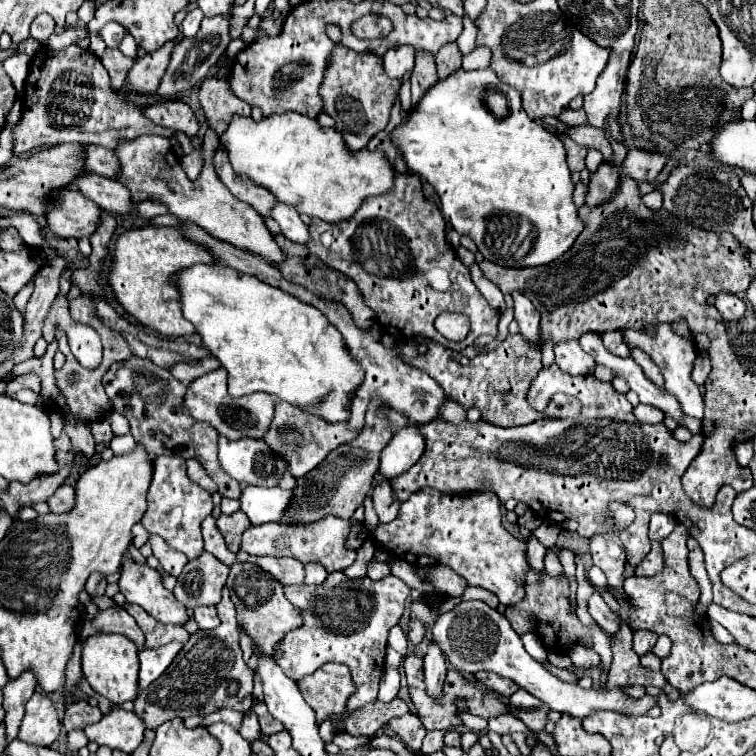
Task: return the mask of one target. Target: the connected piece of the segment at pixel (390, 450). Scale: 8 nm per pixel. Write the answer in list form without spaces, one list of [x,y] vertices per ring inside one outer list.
[[[416,425],[396,429],[392,441],[382,451],[380,473],[386,479],[394,479],[400,473],[406,473],[412,465],[418,463],[424,449],[426,441],[424,435],[416,429]]]

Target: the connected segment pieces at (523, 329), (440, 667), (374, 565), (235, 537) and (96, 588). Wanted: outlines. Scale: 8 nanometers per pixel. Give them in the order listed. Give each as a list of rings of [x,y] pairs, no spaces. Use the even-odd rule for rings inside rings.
[[[512,293],[514,297],[514,319],[518,321],[520,335],[530,341],[532,347],[538,347],[542,343],[540,337],[540,313],[534,309],[528,297],[522,293]]]
[[[432,641],[428,645],[428,653],[424,657],[424,675],[426,675],[428,695],[432,699],[440,699],[442,697],[442,683],[446,677],[446,657],[444,657],[442,649],[436,645],[436,641]]]
[[[374,559],[368,563],[366,577],[370,577],[372,581],[378,581],[378,579],[384,579],[386,575],[390,575],[390,565],[388,563],[378,563]]]
[[[238,511],[234,515],[220,515],[218,521],[216,521],[216,525],[218,525],[218,531],[222,533],[222,537],[226,539],[228,549],[232,553],[238,553],[238,549],[240,549],[240,537],[250,527],[248,517],[244,517],[242,511]]]
[[[92,573],[92,577],[88,577],[88,581],[86,581],[86,591],[92,595],[104,595],[106,585],[108,583],[102,573]]]

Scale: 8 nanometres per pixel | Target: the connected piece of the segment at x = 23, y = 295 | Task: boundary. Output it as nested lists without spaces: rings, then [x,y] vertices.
[[[28,283],[14,299],[12,299],[12,303],[16,305],[16,309],[20,309],[20,311],[24,311],[24,307],[26,307],[26,303],[28,303],[28,299],[30,299],[30,295],[32,295],[32,283]]]

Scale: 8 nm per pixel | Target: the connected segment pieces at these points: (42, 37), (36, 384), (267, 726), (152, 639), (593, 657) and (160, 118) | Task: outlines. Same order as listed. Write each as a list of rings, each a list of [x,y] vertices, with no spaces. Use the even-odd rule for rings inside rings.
[[[46,13],[36,15],[36,19],[32,21],[32,27],[30,27],[30,35],[46,45],[52,33],[54,33],[54,21],[52,21],[52,17],[48,17]]]
[[[28,373],[28,375],[16,377],[14,381],[8,383],[8,395],[14,395],[14,393],[20,391],[20,389],[32,389],[32,391],[40,393],[40,379],[38,379],[38,375]]]
[[[254,703],[254,705],[252,705],[252,711],[258,715],[262,737],[270,737],[272,733],[278,733],[278,731],[284,729],[284,727],[278,725],[278,721],[268,713],[268,709],[266,709],[264,703]]]
[[[126,603],[124,609],[136,619],[138,627],[144,631],[144,635],[146,635],[144,647],[146,649],[156,649],[156,647],[162,647],[162,645],[166,645],[170,641],[180,641],[180,643],[188,641],[188,633],[186,633],[184,627],[164,625],[164,623],[152,619],[142,607],[138,607],[134,603]]]
[[[576,645],[576,649],[572,649],[570,659],[576,667],[582,667],[582,669],[592,669],[592,667],[600,665],[600,655],[596,651],[584,649],[582,645]]]
[[[162,101],[144,109],[144,115],[162,127],[170,127],[172,131],[182,131],[190,139],[196,137],[200,125],[192,113],[192,109],[182,101]]]

